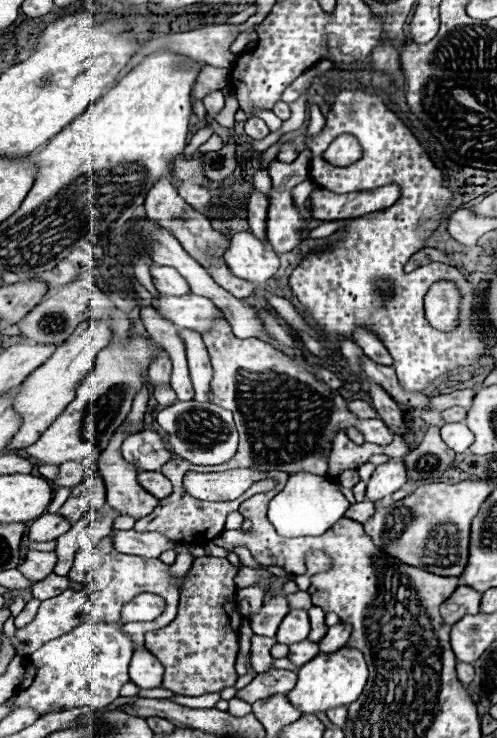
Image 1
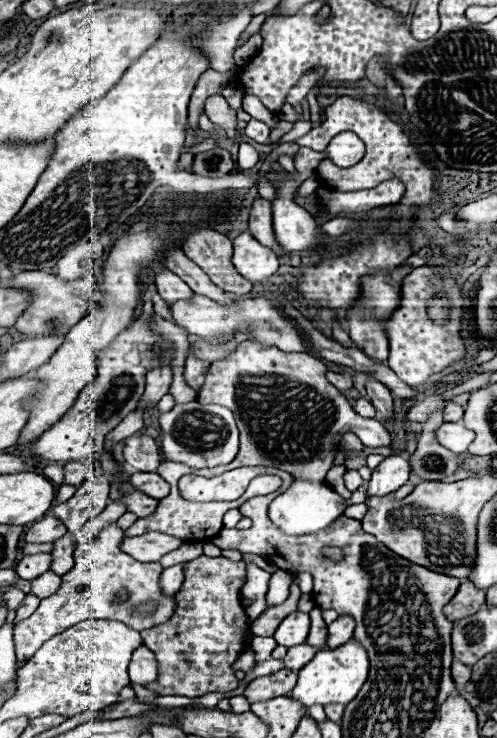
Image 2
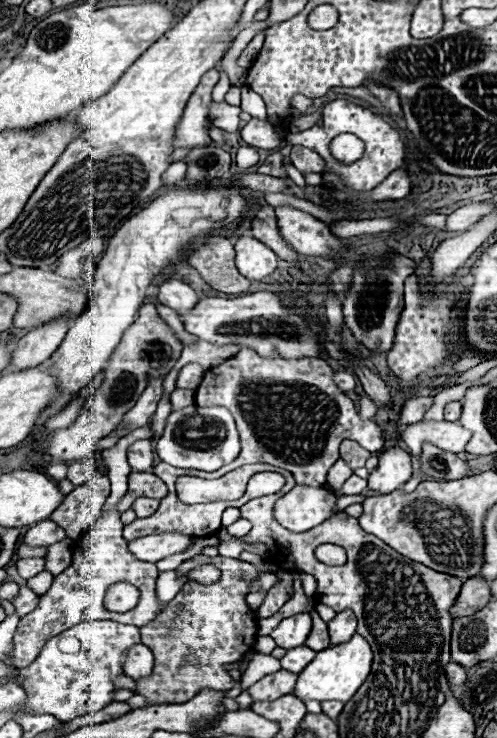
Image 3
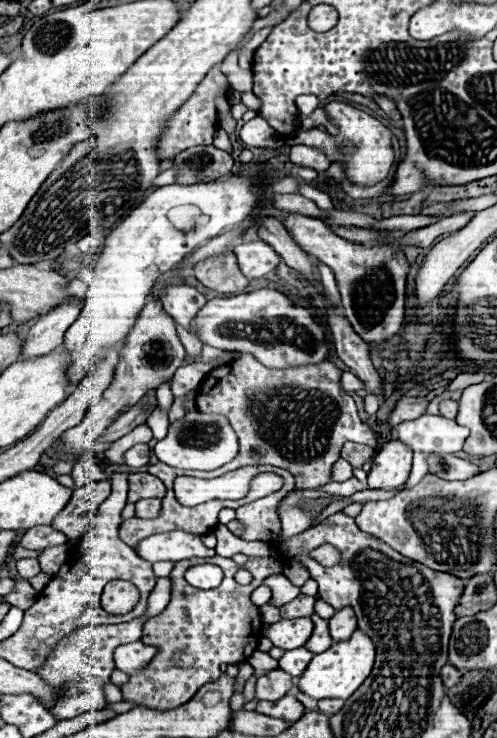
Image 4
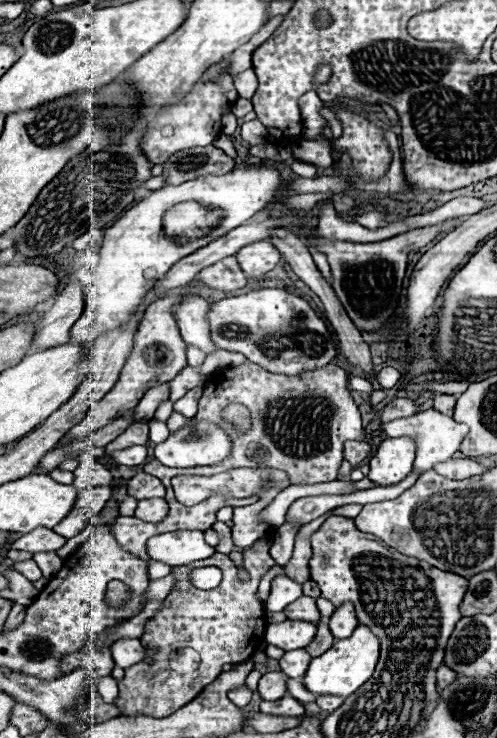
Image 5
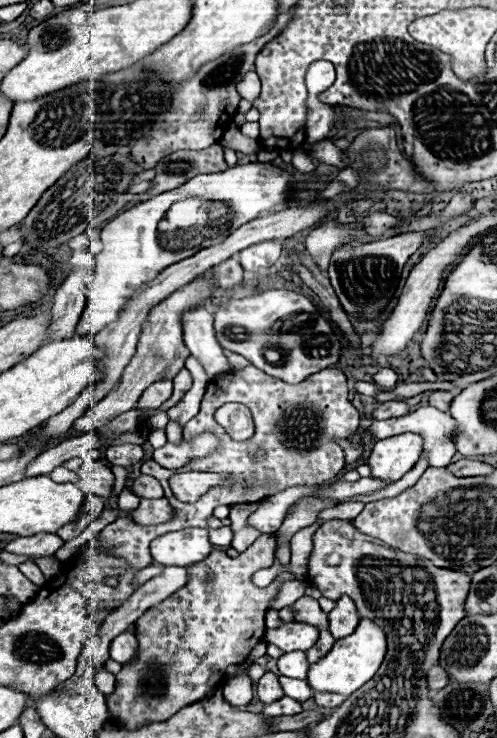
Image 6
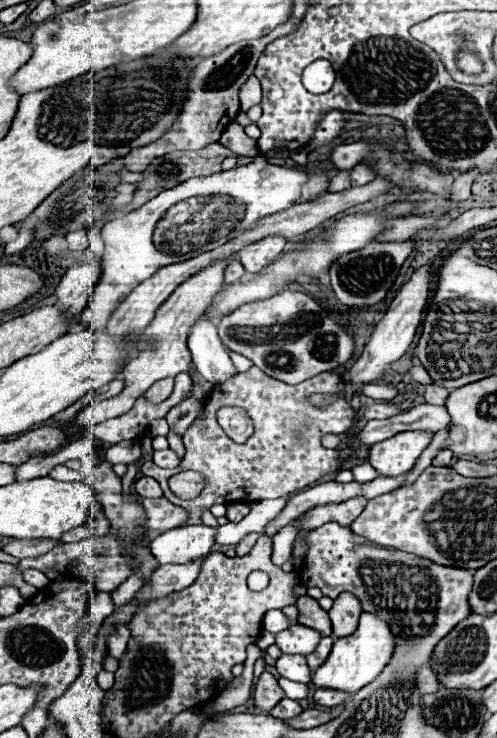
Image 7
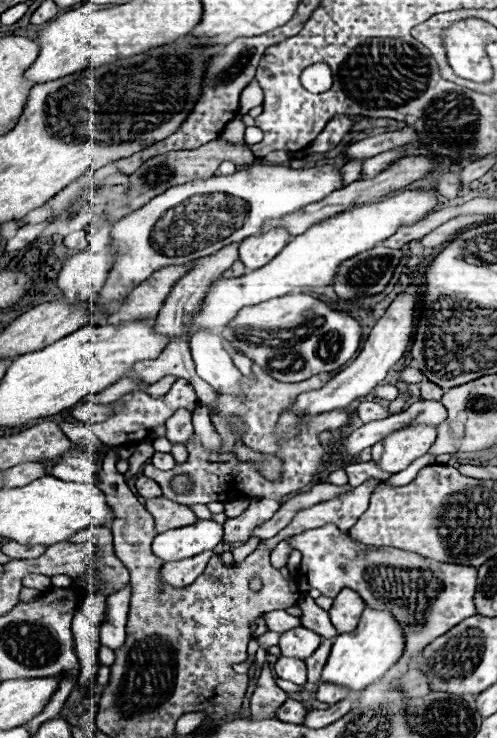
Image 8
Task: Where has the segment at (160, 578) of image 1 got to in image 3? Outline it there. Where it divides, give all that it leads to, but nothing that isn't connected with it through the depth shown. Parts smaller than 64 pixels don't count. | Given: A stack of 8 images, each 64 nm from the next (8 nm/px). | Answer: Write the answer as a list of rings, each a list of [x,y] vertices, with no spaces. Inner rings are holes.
[[[142,426],[142,428],[136,428],[134,432],[122,436],[116,442],[116,446],[102,452],[102,458],[108,466],[108,478],[112,482],[112,492],[106,498],[96,522],[82,536],[82,540],[78,540],[78,546],[74,546],[72,566],[68,566],[62,574],[58,574],[54,578],[50,590],[44,596],[40,596],[38,606],[20,620],[18,630],[14,634],[14,640],[12,640],[12,654],[10,654],[10,660],[16,668],[24,668],[24,666],[32,664],[38,658],[42,646],[48,642],[48,638],[68,630],[68,626],[76,626],[76,622],[114,620],[114,622],[144,626],[164,610],[164,606],[158,604],[156,592],[154,592],[156,578],[158,578],[156,564],[148,564],[148,562],[140,562],[138,558],[132,558],[132,552],[128,550],[128,542],[122,538],[124,524],[120,522],[120,512],[116,508],[118,502],[122,500],[122,496],[128,492],[128,474],[132,472],[132,468],[126,462],[126,450],[128,450],[130,442],[150,440],[150,438],[152,438],[150,428]],[[116,582],[130,582],[140,590],[140,602],[130,612],[116,614],[116,612],[108,612],[104,608],[102,600],[104,600],[106,588],[110,584],[116,584]]]

